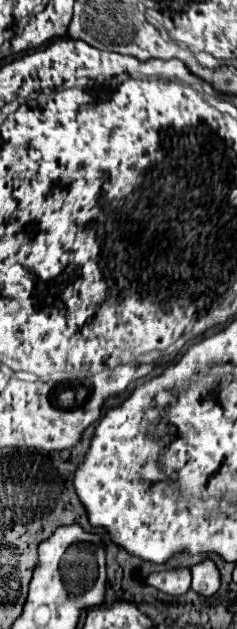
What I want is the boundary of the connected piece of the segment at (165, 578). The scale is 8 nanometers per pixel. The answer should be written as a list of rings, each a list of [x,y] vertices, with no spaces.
[[[180,568],[180,570],[162,570],[154,572],[148,576],[148,584],[154,586],[156,590],[170,594],[170,596],[182,596],[190,588],[190,570]]]

